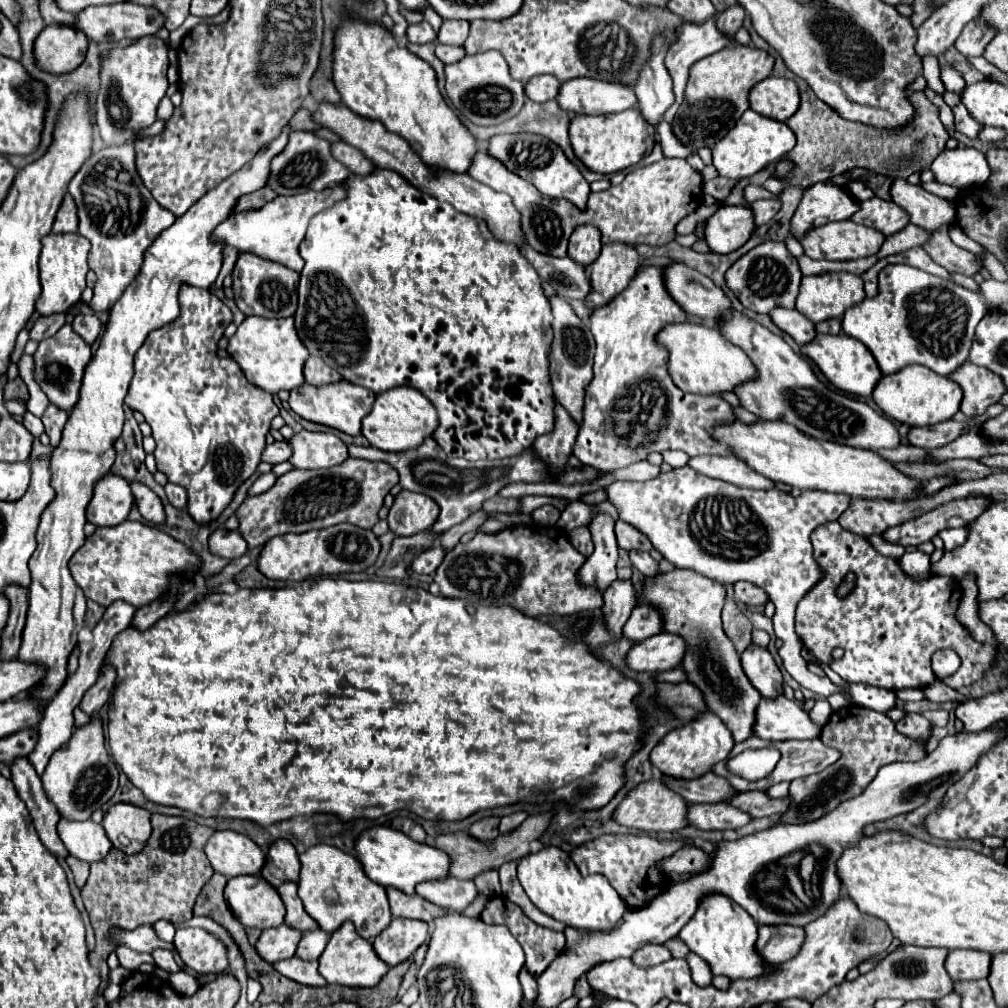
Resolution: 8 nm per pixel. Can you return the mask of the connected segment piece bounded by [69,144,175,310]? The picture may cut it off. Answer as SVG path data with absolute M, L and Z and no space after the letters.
M129 146L103 148L93 154L69 184L79 212L79 234L91 242L89 268L97 274L93 288L93 310L109 310L123 290L133 282L143 262L143 252L151 242L175 222L175 216L161 208L151 192L143 186L135 168L135 150Z

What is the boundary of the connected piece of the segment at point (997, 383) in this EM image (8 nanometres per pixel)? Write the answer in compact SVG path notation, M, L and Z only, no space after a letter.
M965 362L963 368L955 370L949 378L963 388L961 412L967 418L985 414L987 408L999 402L1001 396L1005 394L1003 380L995 372L975 366L971 362Z

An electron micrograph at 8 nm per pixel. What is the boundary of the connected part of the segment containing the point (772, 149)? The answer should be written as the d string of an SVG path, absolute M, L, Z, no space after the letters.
M747 110L735 124L735 128L723 140L719 140L719 144L713 146L713 164L725 178L731 180L749 178L759 170L763 170L767 164L781 160L785 154L793 150L793 146L795 146L795 134L785 122L771 120L753 110Z

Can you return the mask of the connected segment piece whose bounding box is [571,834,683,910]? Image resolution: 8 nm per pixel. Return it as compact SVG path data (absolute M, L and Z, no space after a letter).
M609 834L575 848L571 852L571 858L583 876L593 872L607 876L611 886L625 900L625 904L631 910L635 910L649 904L665 888L667 878L661 870L661 860L677 852L681 846L683 846L681 842L659 842L645 834L617 834L617 836Z

